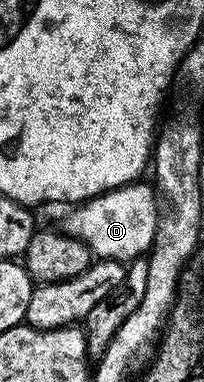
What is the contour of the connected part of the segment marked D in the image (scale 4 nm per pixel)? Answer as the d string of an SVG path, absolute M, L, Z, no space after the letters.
M137 181L127 187L115 187L103 195L76 205L64 219L62 230L66 235L81 239L92 250L96 259L131 261L152 250L156 236L156 222L160 220L158 195L151 182Z

